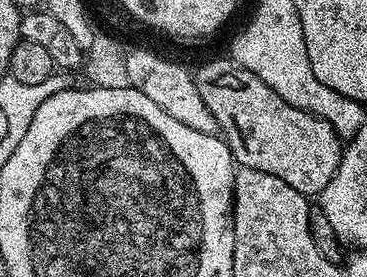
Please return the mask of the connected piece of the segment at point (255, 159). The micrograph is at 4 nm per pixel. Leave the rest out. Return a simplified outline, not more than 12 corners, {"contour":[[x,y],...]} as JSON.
{"contour":[[232,60],[195,69],[242,169],[319,195],[342,138]]}

